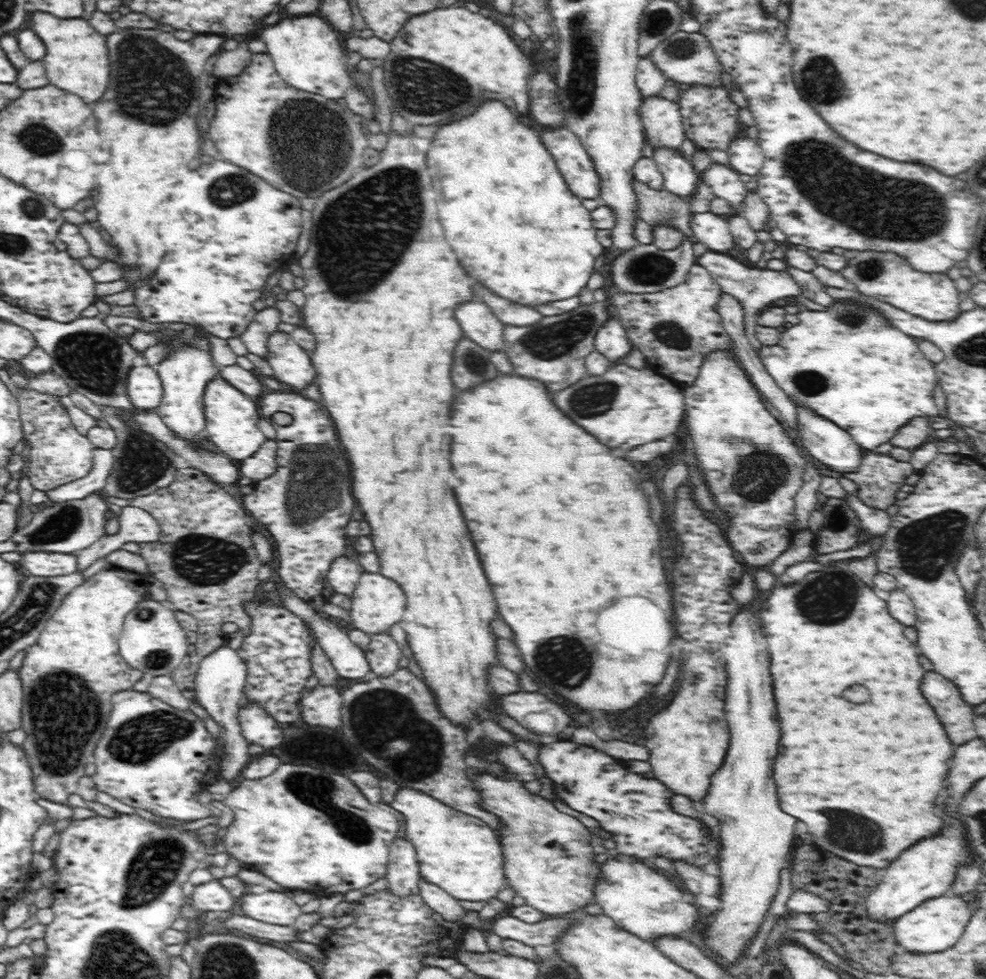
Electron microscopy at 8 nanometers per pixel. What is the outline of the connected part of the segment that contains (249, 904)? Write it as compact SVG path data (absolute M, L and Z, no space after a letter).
M282 892L246 894L239 901L244 915L268 924L290 926L302 914L300 906Z

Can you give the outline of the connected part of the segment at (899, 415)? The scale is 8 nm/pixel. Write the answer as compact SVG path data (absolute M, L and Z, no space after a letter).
M833 300L830 308L816 307L795 312L800 322L786 325L778 344L762 345L759 350L759 359L767 374L774 378L776 385L795 406L804 406L814 415L834 422L846 430L861 450L872 452L876 446L887 444L898 428L908 424L914 416L938 414L934 404L934 390L938 384L935 364L918 349L917 339L900 332L883 316L880 318L879 312L873 308L857 302Z

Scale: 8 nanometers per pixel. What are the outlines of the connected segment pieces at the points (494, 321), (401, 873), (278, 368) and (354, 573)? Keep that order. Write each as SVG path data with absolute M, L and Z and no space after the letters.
M475 298L458 306L458 324L472 342L484 350L498 352L505 350L503 322L490 310L490 307Z
M396 837L389 848L389 862L387 866L388 890L397 896L412 896L420 894L418 882L422 878L419 874L416 849L407 838Z
M276 330L270 334L266 359L274 372L274 379L290 386L292 392L302 392L316 380L311 354L299 347L290 333Z
M338 556L330 564L327 574L327 581L332 588L331 593L351 597L362 573L363 568L356 561L345 556Z

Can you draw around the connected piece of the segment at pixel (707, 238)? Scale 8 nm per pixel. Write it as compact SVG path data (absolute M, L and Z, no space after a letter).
M709 210L694 213L690 219L690 226L696 240L706 244L712 251L723 253L734 248L735 242L729 229L729 222L721 215Z

